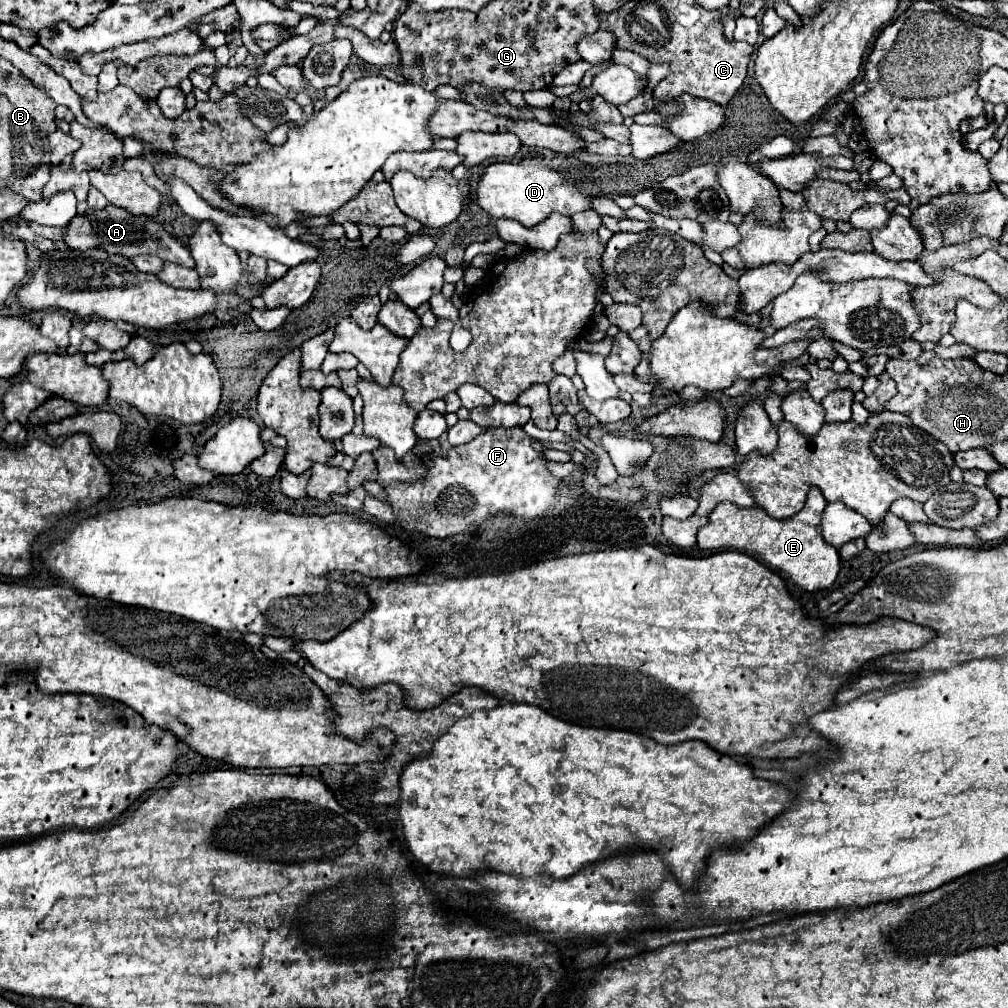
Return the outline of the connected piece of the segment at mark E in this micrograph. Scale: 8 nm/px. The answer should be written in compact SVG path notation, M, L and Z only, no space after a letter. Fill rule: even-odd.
M809 489L809 499L805 507L791 519L773 519L761 507L741 509L733 503L719 503L709 515L709 523L699 529L697 545L707 551L735 549L757 557L767 567L785 573L797 587L805 591L829 589L841 569L839 553L835 547L827 545L821 535L821 515L825 511L825 497L819 489Z

